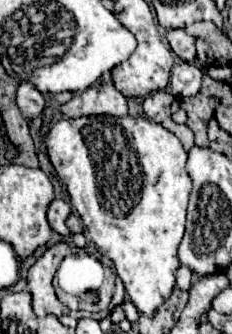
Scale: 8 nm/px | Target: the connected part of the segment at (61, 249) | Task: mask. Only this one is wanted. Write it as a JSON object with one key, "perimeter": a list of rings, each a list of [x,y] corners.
{"perimeter":[[[59,242],[51,248],[47,248],[47,252],[29,268],[29,290],[33,294],[33,310],[39,318],[45,318],[49,314],[61,318],[65,312],[65,306],[59,302],[59,298],[55,296],[55,288],[53,288],[53,276],[57,266],[61,264],[61,258],[65,258],[69,254],[69,250],[77,250],[75,246],[69,246],[67,242]]]}

